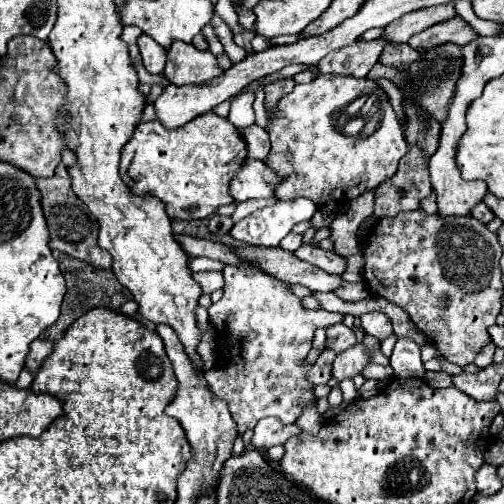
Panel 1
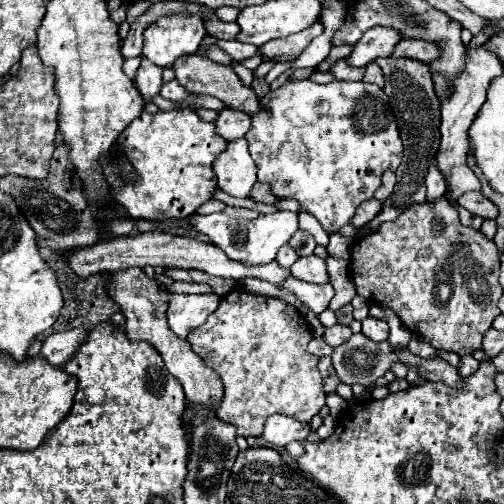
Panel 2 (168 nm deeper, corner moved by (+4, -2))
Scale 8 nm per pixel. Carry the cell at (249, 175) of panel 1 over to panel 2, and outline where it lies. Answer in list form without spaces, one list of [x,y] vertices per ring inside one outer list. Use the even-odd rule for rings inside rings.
[[[241,138],[229,142],[225,152],[221,152],[213,162],[213,172],[221,190],[231,196],[247,198],[257,180],[257,166],[247,150],[247,140]]]

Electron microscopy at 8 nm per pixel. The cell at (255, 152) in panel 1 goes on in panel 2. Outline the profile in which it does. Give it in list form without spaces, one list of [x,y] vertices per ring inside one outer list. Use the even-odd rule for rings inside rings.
[[[223,108],[219,110],[215,126],[217,126],[217,134],[223,136],[227,142],[231,142],[231,140],[243,138],[251,130],[251,118],[245,112]]]

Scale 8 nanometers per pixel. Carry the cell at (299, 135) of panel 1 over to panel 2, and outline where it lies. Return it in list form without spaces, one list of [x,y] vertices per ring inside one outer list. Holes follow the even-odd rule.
[[[291,80],[289,84],[283,84],[281,88],[277,90],[271,90],[267,96],[261,98],[261,106],[263,110],[257,112],[251,120],[253,120],[253,126],[251,130],[247,132],[247,142],[249,142],[249,154],[253,156],[255,164],[257,164],[257,180],[259,182],[265,182],[271,186],[271,192],[275,196],[281,196],[281,198],[295,198],[309,214],[313,214],[325,232],[333,234],[333,232],[339,232],[341,226],[349,224],[349,220],[353,218],[353,212],[357,210],[357,206],[365,200],[371,200],[375,190],[381,186],[381,174],[385,170],[397,170],[399,164],[401,164],[401,158],[403,158],[403,142],[401,142],[401,136],[399,136],[399,128],[397,128],[397,120],[393,116],[393,110],[389,106],[389,98],[385,96],[385,92],[375,86],[375,84],[365,84],[365,82],[343,82],[343,80],[337,80],[337,82],[331,82],[331,84],[317,84],[313,80]]]

